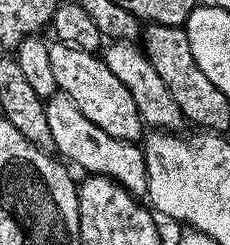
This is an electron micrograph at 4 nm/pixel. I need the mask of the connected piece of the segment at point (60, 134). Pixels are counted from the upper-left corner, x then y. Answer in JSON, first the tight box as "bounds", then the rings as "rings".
{"bounds":[45,91,146,198],"rings":[[[55,91],[54,95],[45,101],[45,105],[48,127],[52,130],[53,151],[63,161],[69,162],[75,169],[83,168],[83,173],[112,178],[120,187],[127,188],[131,195],[137,198],[145,197],[146,159],[137,143],[104,134],[104,130],[100,130],[96,122],[88,122],[88,118],[84,118],[84,113],[80,111],[80,106],[76,106],[76,102],[72,102],[72,98],[62,92]]]}

